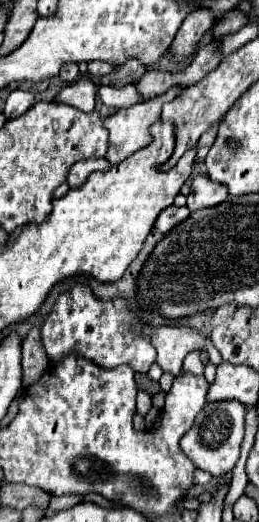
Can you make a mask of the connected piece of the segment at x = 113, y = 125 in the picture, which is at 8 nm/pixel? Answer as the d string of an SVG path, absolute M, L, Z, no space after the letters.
M172 87L150 101L136 103L106 117L104 129L110 135L106 161L112 165L120 163L128 155L142 149L146 143L150 143L150 125L160 119L162 105L178 97L178 93L182 93L182 87Z

